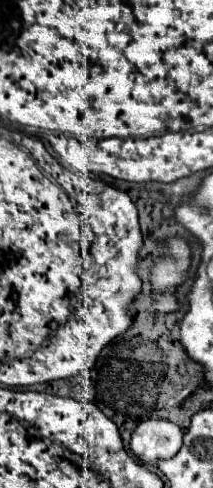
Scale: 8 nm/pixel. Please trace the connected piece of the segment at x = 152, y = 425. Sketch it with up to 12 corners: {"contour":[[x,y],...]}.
{"contour":[[142,421],[130,439],[148,465],[176,455],[182,429]]}

